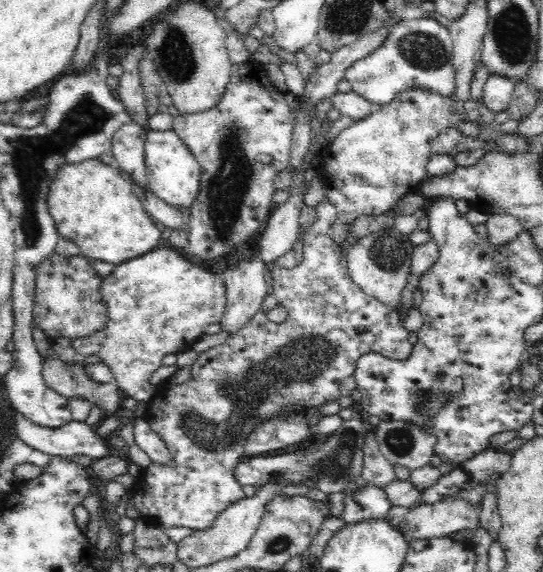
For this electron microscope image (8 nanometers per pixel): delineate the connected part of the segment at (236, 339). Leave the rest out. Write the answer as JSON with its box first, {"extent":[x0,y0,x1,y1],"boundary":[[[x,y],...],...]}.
{"extent":[131,193,414,531],"boundary":[[[324,193],[323,199],[315,205],[315,207],[312,207],[312,209],[313,212],[317,214],[317,220],[311,224],[311,227],[306,232],[307,236],[302,244],[302,260],[291,269],[283,269],[274,266],[269,270],[273,278],[272,293],[278,301],[278,304],[285,307],[287,319],[285,319],[283,323],[277,324],[269,321],[265,315],[258,314],[254,316],[242,329],[238,330],[237,334],[231,334],[225,343],[217,345],[217,347],[213,347],[213,349],[209,349],[209,351],[205,351],[205,353],[199,354],[197,360],[192,364],[190,379],[187,379],[187,381],[181,383],[181,385],[161,386],[157,389],[157,393],[155,393],[154,397],[147,403],[147,408],[141,417],[147,420],[151,430],[165,442],[168,453],[171,455],[172,462],[169,463],[168,466],[163,467],[158,465],[157,462],[153,462],[151,467],[143,470],[142,476],[135,481],[131,487],[133,501],[135,501],[135,509],[146,525],[162,528],[164,530],[169,529],[169,527],[189,527],[189,529],[194,529],[194,531],[209,529],[216,520],[216,517],[220,513],[223,513],[223,510],[227,509],[230,503],[246,497],[241,490],[242,485],[235,480],[234,470],[241,462],[241,457],[246,455],[244,451],[246,439],[260,422],[263,422],[265,419],[275,418],[276,415],[287,413],[288,410],[318,409],[326,404],[340,402],[343,398],[350,398],[352,391],[356,389],[354,372],[357,361],[359,357],[367,355],[367,353],[381,354],[383,357],[390,358],[392,361],[405,361],[405,359],[411,356],[414,345],[409,344],[409,334],[401,324],[401,319],[399,319],[395,307],[385,306],[383,302],[379,302],[376,298],[367,296],[366,293],[355,284],[348,272],[346,255],[343,254],[341,246],[337,245],[329,235],[329,226],[336,220],[337,211],[335,204],[332,204],[328,200],[326,193]]]}

